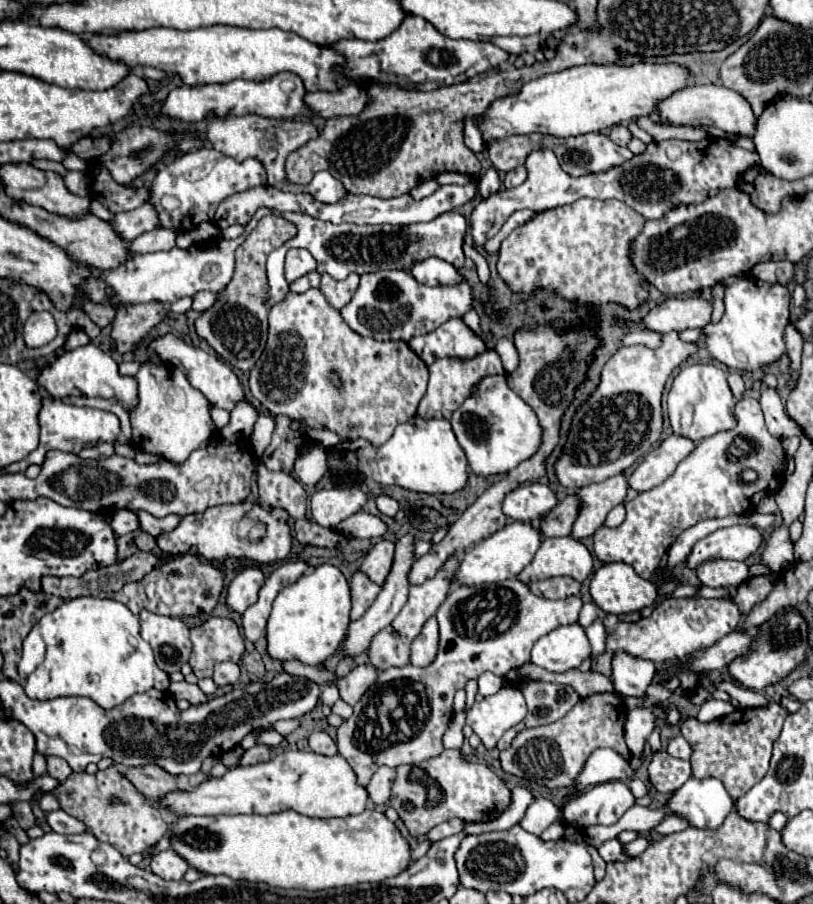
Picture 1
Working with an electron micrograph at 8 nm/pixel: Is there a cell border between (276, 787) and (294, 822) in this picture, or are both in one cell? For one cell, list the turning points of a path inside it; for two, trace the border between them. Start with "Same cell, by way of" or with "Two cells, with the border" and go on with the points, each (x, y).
Two cells, with the border (202, 816), (253, 814), (264, 816), (292, 810), (306, 817), (329, 819), (359, 815), (370, 806)

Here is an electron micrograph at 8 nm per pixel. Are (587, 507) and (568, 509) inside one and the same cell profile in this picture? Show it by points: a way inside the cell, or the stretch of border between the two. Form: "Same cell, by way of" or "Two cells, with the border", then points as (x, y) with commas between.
Two cells, with the border (570, 536), (574, 521), (576, 521), (576, 519), (578, 518), (578, 498), (576, 497), (576, 494), (573, 492)

